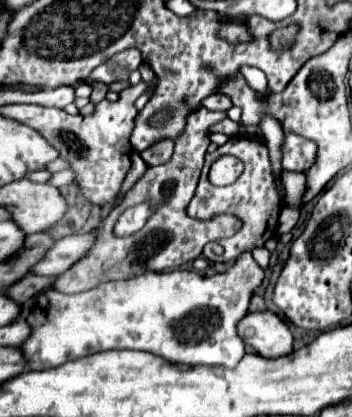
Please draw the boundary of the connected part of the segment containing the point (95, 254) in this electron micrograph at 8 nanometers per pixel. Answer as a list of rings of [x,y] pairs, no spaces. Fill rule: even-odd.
[[[201,106],[197,112],[193,112],[187,118],[185,132],[175,140],[175,152],[173,152],[171,160],[167,164],[147,168],[145,176],[127,192],[127,206],[121,204],[119,208],[115,208],[111,212],[111,216],[103,224],[97,244],[93,246],[89,256],[85,256],[85,260],[79,260],[73,268],[63,272],[57,280],[57,284],[53,284],[55,290],[59,290],[63,294],[77,294],[77,292],[91,290],[109,280],[127,280],[127,278],[133,278],[143,272],[175,270],[175,268],[181,268],[183,264],[199,258],[203,252],[203,246],[207,242],[229,238],[229,236],[233,236],[233,232],[237,232],[241,228],[241,220],[231,214],[219,214],[209,220],[195,220],[187,214],[187,206],[193,198],[193,190],[197,188],[197,180],[199,180],[199,174],[203,168],[203,158],[207,154],[207,146],[211,144],[211,140],[209,140],[211,126],[217,124],[219,120],[223,120],[225,116],[227,116],[225,112],[211,112]],[[147,196],[159,196],[159,210],[155,210],[149,216],[147,224],[137,234],[127,236],[127,238],[117,238],[113,234],[113,226],[115,226],[117,218],[121,216],[121,212],[127,210],[129,206],[147,202],[149,200]]]

